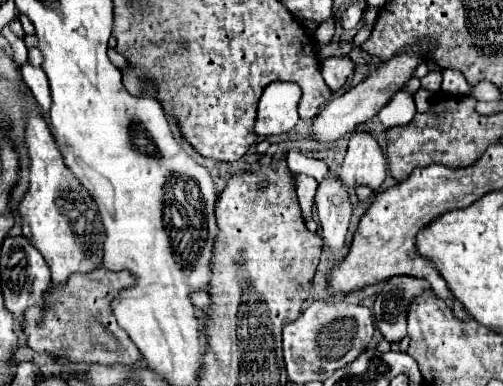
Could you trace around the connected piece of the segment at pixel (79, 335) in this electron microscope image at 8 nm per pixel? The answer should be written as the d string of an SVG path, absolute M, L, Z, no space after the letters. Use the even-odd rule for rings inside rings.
M104 267L82 275L76 273L72 275L64 285L60 285L58 289L50 289L50 293L46 295L46 307L42 309L42 325L40 325L40 307L30 307L26 311L26 341L28 347L34 351L42 351L42 353L50 353L50 355L66 355L70 357L70 361L80 363L100 363L100 365L138 365L142 361L142 355L138 351L138 347L132 343L132 339L128 337L128 333L124 333L114 315L112 315L112 295L116 295L116 291L122 291L124 287L134 287L136 285L136 277L130 271L108 271ZM88 319L96 319L98 323L102 323L114 339L118 339L120 349L118 351L108 351L106 347L100 347L96 343L92 343L92 337L88 337Z

